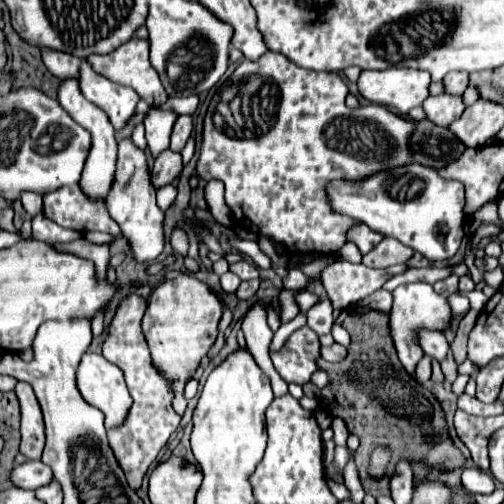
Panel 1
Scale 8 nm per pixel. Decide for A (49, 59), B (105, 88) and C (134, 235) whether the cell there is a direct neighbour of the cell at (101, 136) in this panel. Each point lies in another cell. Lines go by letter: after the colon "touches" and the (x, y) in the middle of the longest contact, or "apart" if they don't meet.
A: touches (69, 77)
B: touches (95, 104)
C: touches (113, 172)

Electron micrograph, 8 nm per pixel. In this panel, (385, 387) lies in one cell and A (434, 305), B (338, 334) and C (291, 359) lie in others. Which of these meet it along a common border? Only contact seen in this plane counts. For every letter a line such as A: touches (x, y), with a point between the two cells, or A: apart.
A: touches (395, 349)
B: touches (349, 334)
C: touches (318, 365)

